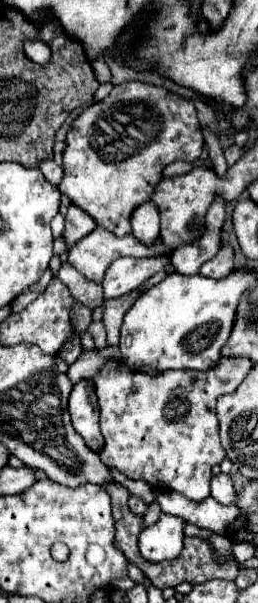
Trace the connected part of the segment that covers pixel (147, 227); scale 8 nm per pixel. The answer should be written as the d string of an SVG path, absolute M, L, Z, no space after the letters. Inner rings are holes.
M142 203L134 213L130 215L132 235L142 243L152 243L160 235L160 217L158 209L152 203Z

